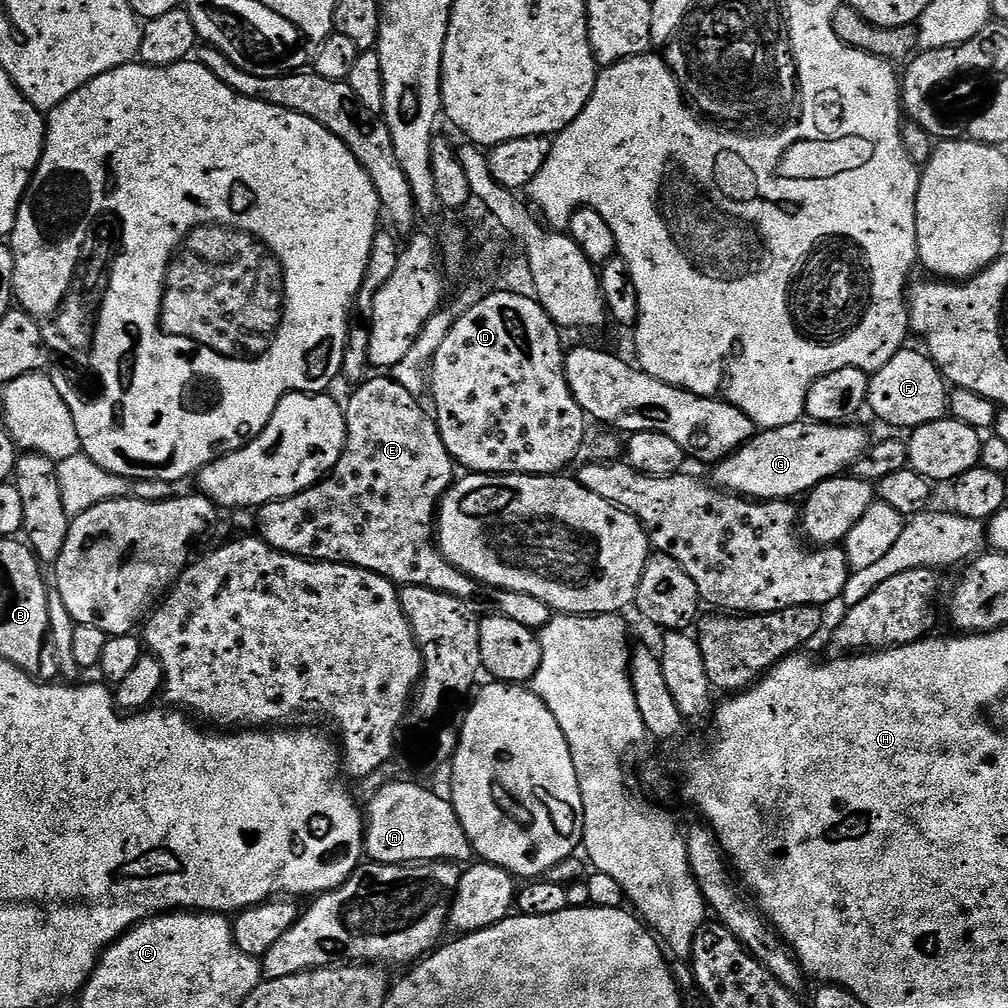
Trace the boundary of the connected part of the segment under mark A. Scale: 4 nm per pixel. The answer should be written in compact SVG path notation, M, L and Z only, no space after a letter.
M396 780L393 784L384 784L372 796L368 808L366 804L366 827L364 829L364 851L367 859L373 864L434 864L437 862L447 862L457 866L464 866L473 859L472 843L466 834L466 830L462 826L462 822L456 813L455 803L451 799L448 800L444 796L439 796L436 792L431 792L428 788L423 788L420 784L411 784L408 780Z

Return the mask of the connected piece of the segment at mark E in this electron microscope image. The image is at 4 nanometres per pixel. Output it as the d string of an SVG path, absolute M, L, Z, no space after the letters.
M376 374L371 378L365 379L362 384L364 393L361 396L352 396L346 400L344 408L344 417L346 418L346 442L342 454L338 458L338 462L332 468L324 479L320 480L314 486L310 486L306 490L302 490L298 494L294 494L285 500L275 500L269 504L261 504L256 516L256 528L260 539L265 540L272 548L276 548L285 556L301 556L304 560L319 560L326 564L349 564L355 568L361 568L367 572L378 574L382 578L391 580L397 586L422 586L430 590L438 590L442 594L450 594L454 598L465 602L473 602L480 596L482 591L481 585L472 577L467 576L462 570L458 570L448 560L444 559L440 549L434 539L434 521L436 513L440 507L440 499L448 492L454 483L454 475L452 476L452 468L454 469L454 461L452 455L446 450L446 446L440 437L440 431L436 425L435 419L431 415L424 413L424 408L419 404L420 400L411 394L406 387L400 385L398 381L392 379L388 374Z

